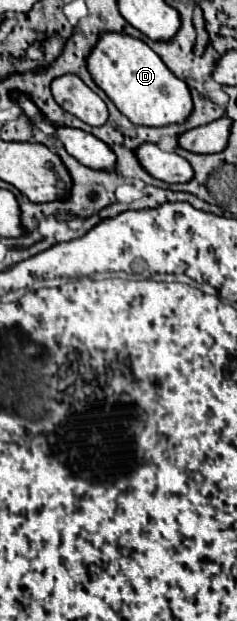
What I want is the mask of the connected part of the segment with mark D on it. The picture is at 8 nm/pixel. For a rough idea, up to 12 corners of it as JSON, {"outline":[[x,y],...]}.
{"outline":[[103,33],[87,59],[133,125],[185,123],[187,83],[135,37]]}

